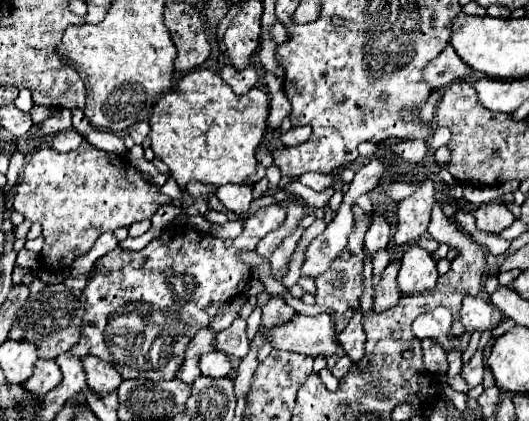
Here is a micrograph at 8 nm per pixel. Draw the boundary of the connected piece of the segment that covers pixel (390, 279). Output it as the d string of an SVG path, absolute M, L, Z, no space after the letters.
M394 259L382 271L380 283L374 287L374 309L376 309L376 313L382 313L382 311L394 307L398 303L398 299L400 299L400 289L396 289L398 269L400 269L400 261Z

